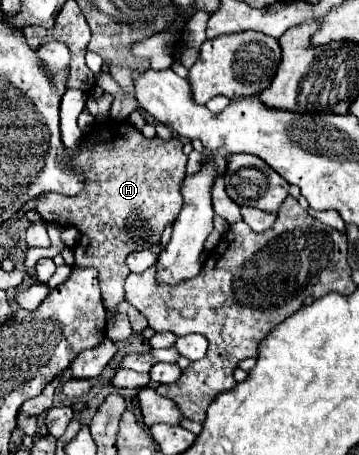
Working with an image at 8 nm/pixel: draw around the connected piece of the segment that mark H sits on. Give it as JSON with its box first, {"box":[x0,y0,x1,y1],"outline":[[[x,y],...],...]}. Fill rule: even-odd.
{"box":[36,119,188,309],"outline":[[[106,119],[94,123],[94,127],[86,133],[86,145],[80,149],[78,155],[70,159],[70,169],[80,171],[84,177],[84,187],[78,195],[66,197],[62,193],[44,193],[36,199],[36,211],[42,215],[46,223],[70,225],[80,231],[80,241],[74,245],[74,265],[76,267],[96,267],[102,299],[106,309],[114,309],[118,303],[125,300],[124,284],[130,270],[124,265],[129,253],[150,249],[160,243],[162,231],[174,223],[182,209],[182,195],[180,185],[186,177],[186,161],[188,157],[182,151],[182,143],[178,139],[162,141],[158,137],[146,139],[142,131],[138,131],[128,121],[114,121]]]}

